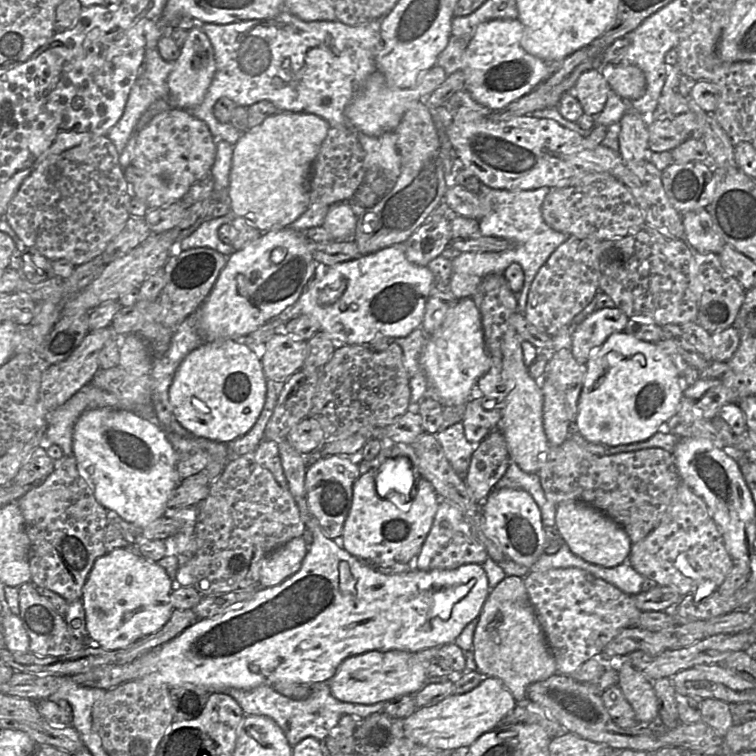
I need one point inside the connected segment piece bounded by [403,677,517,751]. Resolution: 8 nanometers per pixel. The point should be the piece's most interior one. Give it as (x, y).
(458, 721)

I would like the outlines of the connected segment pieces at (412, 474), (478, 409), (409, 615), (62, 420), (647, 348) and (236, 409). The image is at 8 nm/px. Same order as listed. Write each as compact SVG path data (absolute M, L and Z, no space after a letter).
M395 457L386 459L379 467L386 469L386 482L384 488L387 495L397 492L402 495L403 502L413 499L416 492L418 472L413 469L406 457Z
M475 398L466 404L462 423L466 439L471 443L480 443L492 430L498 427L502 418L498 404L493 409L486 409L481 398Z
M287 439L278 441L277 443L282 468L288 482L288 490L298 506L301 520L305 524L305 529L310 530L313 534L313 542L308 547L308 551L302 561L300 569L278 585L260 588L258 593L250 600L239 603L233 608L224 611L215 617L198 619L172 640L135 659L131 662L133 665L133 677L136 677L133 680L140 680L143 683L152 685L166 684L169 688L184 685L195 685L214 692L224 692L229 688L248 690L258 686L272 686L278 683L312 685L318 682L328 681L335 674L342 661L354 655L369 651L420 651L430 647L440 647L443 644L453 643L463 628L470 621L479 617L484 602L489 594L488 578L482 564L468 563L451 570L433 569L424 571L417 569L393 575L385 575L371 569L363 564L360 559L350 554L347 550L339 547L333 539L328 538L324 534L320 524L310 512L307 504L305 490L307 470L306 457L295 450Z
M88 383L64 404L47 412L48 427L40 446L46 450L52 444L58 445L65 457L72 457L74 425L85 411L96 408L119 409L119 400Z
M624 331L612 333L600 347L593 348L585 365L586 374L578 401L576 424L578 432L590 442L618 446L647 440L665 429L684 396L682 374L670 358L656 343L639 340Z
M221 338L205 341L184 358L170 385L169 402L178 423L194 437L229 443L254 426L266 392L261 359L245 344Z

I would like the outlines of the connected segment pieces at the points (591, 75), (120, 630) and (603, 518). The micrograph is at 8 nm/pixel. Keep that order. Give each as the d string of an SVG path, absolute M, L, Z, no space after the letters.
M592 69L582 73L568 92L581 103L584 113L599 114L608 99L610 87L600 70Z
M118 548L96 559L82 588L89 641L106 650L124 649L151 638L170 619L174 610L170 595L175 583L158 563L145 558L139 551Z
M565 501L557 505L555 525L570 550L584 560L604 567L614 567L625 561L632 542L621 525L602 511L577 501Z

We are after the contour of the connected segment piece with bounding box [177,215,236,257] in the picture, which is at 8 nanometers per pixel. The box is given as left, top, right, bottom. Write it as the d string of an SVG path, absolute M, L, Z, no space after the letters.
M233 215L219 218L207 219L191 235L178 241L177 250L189 250L197 247L208 247L214 249L225 256L230 256L236 250L230 245L221 241L218 229L225 223L231 224Z

